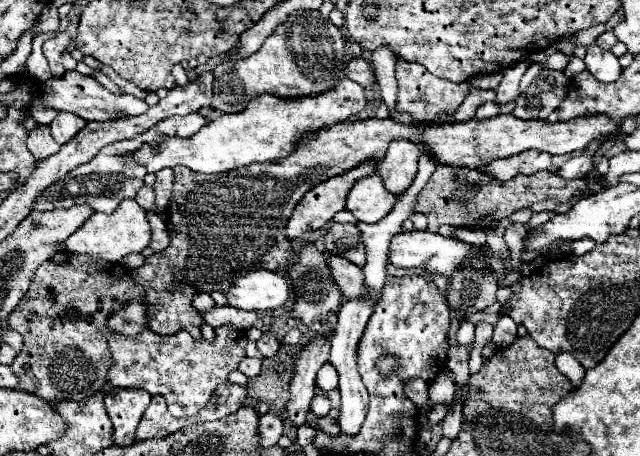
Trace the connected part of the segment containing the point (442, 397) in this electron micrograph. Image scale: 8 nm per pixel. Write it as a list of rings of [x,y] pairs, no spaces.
[[[440,374],[434,382],[430,382],[430,406],[438,402],[452,402],[452,398],[454,398],[454,382],[445,374]]]

